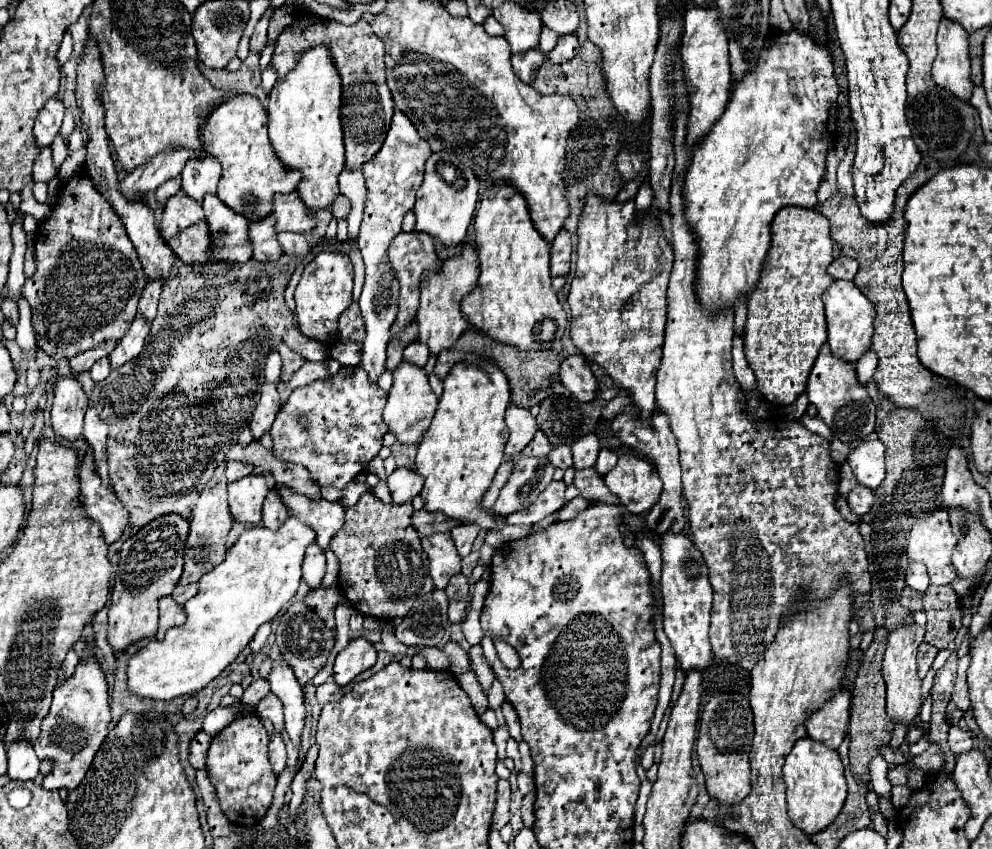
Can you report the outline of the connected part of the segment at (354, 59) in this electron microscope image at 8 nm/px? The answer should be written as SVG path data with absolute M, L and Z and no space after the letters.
M294 10L292 24L286 26L278 38L276 48L270 60L270 68L276 70L278 80L284 78L300 60L300 56L314 46L326 46L332 62L342 80L342 130L344 130L344 146L346 146L346 168L358 170L362 168L382 146L392 112L394 102L392 94L386 86L386 70L384 70L384 46L380 38L372 32L368 22L358 20L352 26L344 26L336 20L328 20L304 10Z

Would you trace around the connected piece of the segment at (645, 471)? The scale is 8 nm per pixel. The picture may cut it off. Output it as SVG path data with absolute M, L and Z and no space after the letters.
M626 454L618 460L618 464L604 476L604 482L608 486L608 490L618 496L618 500L622 502L622 506L626 506L630 510L630 514L646 514L652 510L652 506L658 502L660 490L662 490L662 482L660 476L656 474L656 468L634 454Z

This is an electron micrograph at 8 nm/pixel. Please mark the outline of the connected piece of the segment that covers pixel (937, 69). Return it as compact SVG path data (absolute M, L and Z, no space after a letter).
M942 16L936 34L938 56L932 66L932 78L938 86L948 88L958 98L970 100L972 82L970 82L970 60L968 60L968 34L966 30Z

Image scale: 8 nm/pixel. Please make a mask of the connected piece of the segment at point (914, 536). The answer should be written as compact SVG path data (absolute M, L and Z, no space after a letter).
M934 510L928 518L918 520L908 538L908 558L926 564L932 584L950 584L956 578L952 566L952 550L956 546L956 536L950 528L948 510Z

